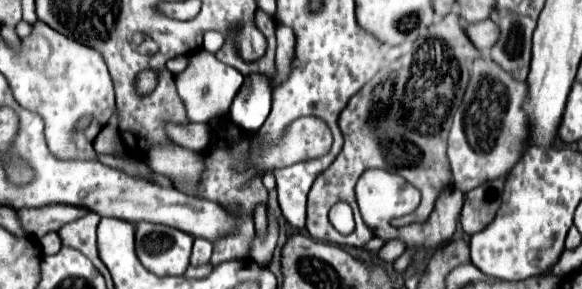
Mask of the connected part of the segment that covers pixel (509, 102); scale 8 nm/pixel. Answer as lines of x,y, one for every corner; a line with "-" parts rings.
488,54
486,58
476,58
476,62
472,62
464,102
460,104
460,110
454,114
454,124
448,136
448,160
452,168
452,182
458,190
470,192
472,188
482,186
492,178
508,174
510,168
524,156
520,154
520,142
524,142
524,98
528,98
526,82
516,82
512,74
500,70
500,66
496,66
496,62
488,58

